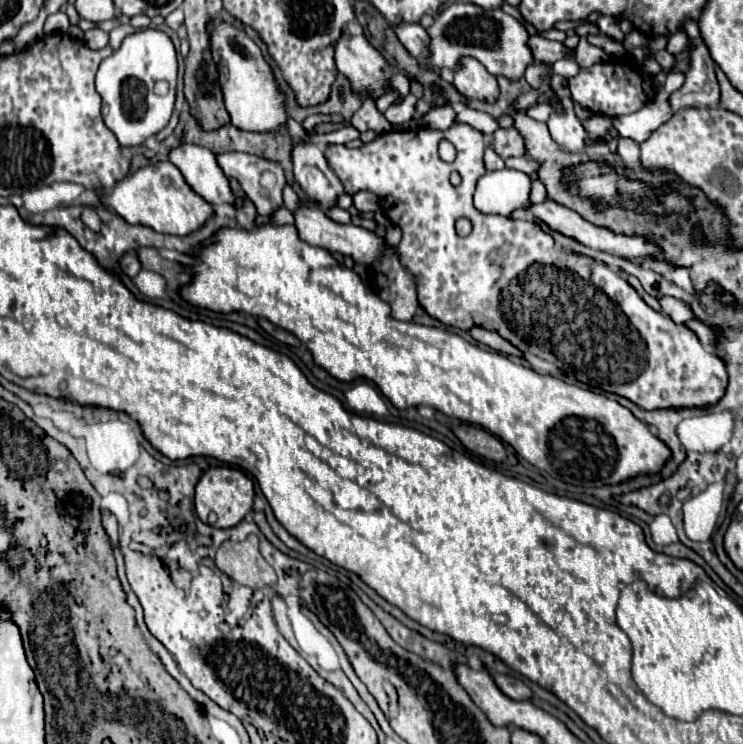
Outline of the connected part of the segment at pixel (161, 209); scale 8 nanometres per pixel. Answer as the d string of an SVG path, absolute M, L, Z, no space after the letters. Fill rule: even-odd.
M158 161L126 175L112 189L108 189L108 193L100 193L100 203L130 225L144 225L168 235L188 235L212 215L212 207L186 185L182 173L170 161ZM164 181L168 181L168 185Z

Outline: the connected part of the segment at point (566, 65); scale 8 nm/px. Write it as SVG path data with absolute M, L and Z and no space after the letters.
M566 55L560 61L556 61L552 65L552 69L554 69L554 73L558 73L562 77L574 77L574 73L578 73L580 67L578 67L578 63L576 63L576 59L572 55Z

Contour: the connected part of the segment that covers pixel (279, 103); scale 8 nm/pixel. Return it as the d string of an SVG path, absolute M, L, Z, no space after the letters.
M210 19L206 25L210 35L210 53L218 67L218 85L222 89L224 105L230 115L230 123L250 133L280 133L286 131L288 111L286 93L276 83L272 67L266 63L260 47L232 23Z

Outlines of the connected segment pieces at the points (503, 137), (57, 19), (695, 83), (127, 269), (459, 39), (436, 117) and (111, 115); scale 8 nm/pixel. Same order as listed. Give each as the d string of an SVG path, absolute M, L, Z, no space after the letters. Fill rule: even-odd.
M510 127L510 129L496 129L496 131L490 135L490 145L492 145L492 149L494 149L502 159L524 155L522 137L520 137L518 131L512 129L512 127Z
M58 11L54 15L48 15L48 19L44 23L44 33L66 33L68 27L70 27L70 23L68 23L66 13Z
M686 21L684 31L692 43L690 49L690 71L686 73L684 85L672 93L670 105L674 111L684 107L714 107L720 99L720 87L714 75L714 61L694 21Z
M134 251L126 253L118 263L120 263L122 273L124 273L124 275L128 275L128 277L134 277L134 275L140 271L140 261L138 261L138 257L136 257L136 253L134 253Z
M452 3L442 13L434 17L434 23L428 27L428 57L420 61L426 69L460 69L462 57L478 59L492 75L504 75L508 79L520 79L528 63L532 63L532 53L526 49L526 27L514 17L506 15L502 9L482 9L470 3Z
M450 105L431 107L422 119L418 119L418 125L426 125L434 129L448 129L454 123L454 119L456 119L456 113Z
M152 27L128 35L120 49L116 49L100 63L96 73L96 91L100 93L106 107L102 109L102 119L106 127L116 135L120 145L142 145L148 137L154 137L168 125L176 97L176 73L178 61L172 39L164 31ZM156 81L168 81L168 95L160 97L154 93Z

